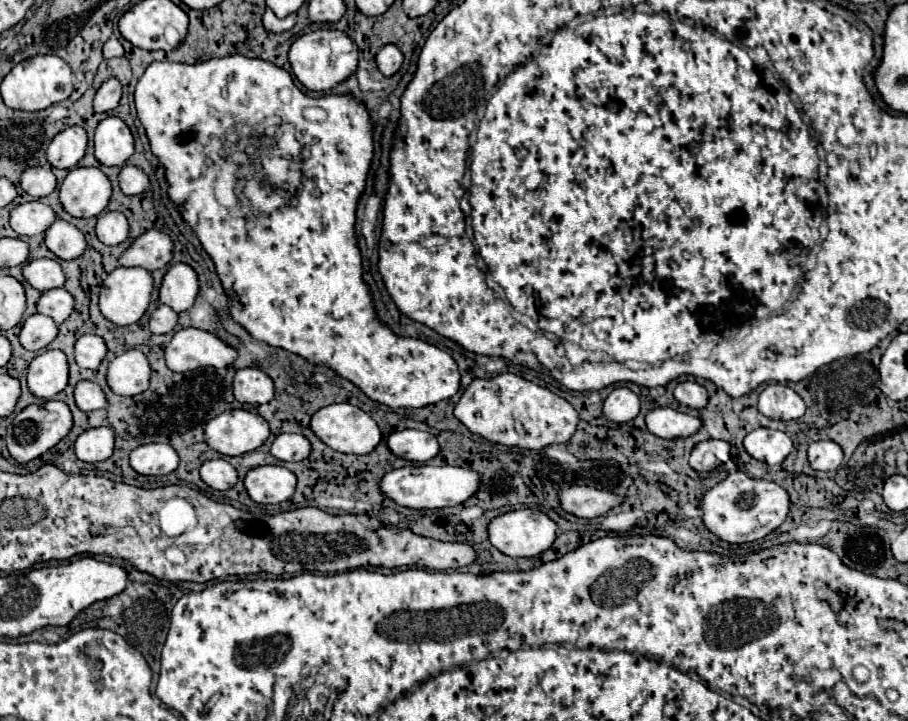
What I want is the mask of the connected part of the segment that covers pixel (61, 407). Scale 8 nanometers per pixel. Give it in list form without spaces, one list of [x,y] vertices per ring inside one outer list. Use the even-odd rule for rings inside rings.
[[[58,400],[30,404],[14,416],[14,420],[8,428],[8,434],[6,434],[6,444],[8,444],[12,458],[20,464],[26,464],[34,458],[42,456],[44,452],[48,452],[52,446],[56,446],[64,436],[68,436],[72,426],[74,426],[74,422],[72,422],[72,412],[70,412],[68,404],[58,402]]]

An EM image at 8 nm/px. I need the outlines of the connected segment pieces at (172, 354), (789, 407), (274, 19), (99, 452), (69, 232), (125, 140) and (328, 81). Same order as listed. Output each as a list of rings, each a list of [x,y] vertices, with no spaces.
[[[198,328],[178,330],[164,352],[166,364],[172,372],[188,372],[206,366],[224,368],[238,358],[238,352],[230,344],[216,334]]]
[[[768,384],[758,398],[758,410],[774,420],[798,420],[806,406],[802,398],[786,384]]]
[[[266,10],[264,12],[264,18],[262,18],[262,22],[264,22],[264,28],[268,30],[268,32],[274,32],[274,34],[280,34],[280,32],[286,32],[286,30],[292,30],[292,26],[296,24],[296,14],[290,14],[288,18],[278,18],[272,10]]]
[[[110,426],[86,430],[76,440],[76,456],[82,462],[108,460],[112,452],[114,452],[114,430]]]
[[[56,220],[46,230],[44,240],[46,240],[46,246],[56,254],[56,258],[62,258],[62,260],[78,258],[86,250],[84,234],[74,224],[68,224],[64,220]]]
[[[104,118],[94,134],[96,158],[106,166],[122,166],[134,154],[134,136],[124,120]]]
[[[316,30],[316,32],[300,36],[288,52],[288,60],[290,60],[294,76],[300,80],[302,86],[306,86],[312,92],[328,92],[336,84],[340,84],[342,80],[350,78],[356,72],[356,66],[358,66],[358,50],[356,48],[352,52],[348,52],[348,58],[340,58],[336,62],[330,60],[330,56],[332,56],[330,40],[336,36],[340,36],[340,32],[336,32],[336,30]]]

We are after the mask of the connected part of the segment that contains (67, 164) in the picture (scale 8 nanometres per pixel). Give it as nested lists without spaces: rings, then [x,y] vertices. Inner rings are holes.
[[[70,126],[54,136],[46,150],[46,156],[54,168],[72,170],[82,160],[86,146],[88,146],[86,132],[78,126]]]

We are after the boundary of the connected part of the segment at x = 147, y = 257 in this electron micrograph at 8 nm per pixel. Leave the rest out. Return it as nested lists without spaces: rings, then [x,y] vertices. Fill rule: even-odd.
[[[150,228],[140,238],[136,238],[132,246],[122,254],[120,266],[140,266],[148,272],[154,272],[158,268],[164,268],[172,260],[172,254],[172,238],[158,228]]]

